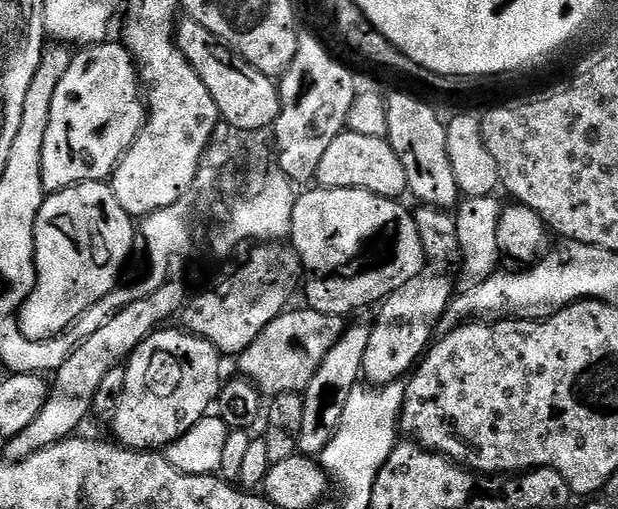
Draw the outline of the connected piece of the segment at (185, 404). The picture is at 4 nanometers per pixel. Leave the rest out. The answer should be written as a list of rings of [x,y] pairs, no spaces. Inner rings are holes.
[[[181,327],[175,329],[159,328],[152,336],[140,343],[136,351],[125,362],[126,382],[124,391],[118,400],[118,410],[112,414],[114,433],[117,444],[139,451],[162,451],[176,439],[180,439],[198,420],[211,412],[212,406],[218,400],[218,392],[222,390],[223,354],[218,352],[212,343],[187,333]]]

